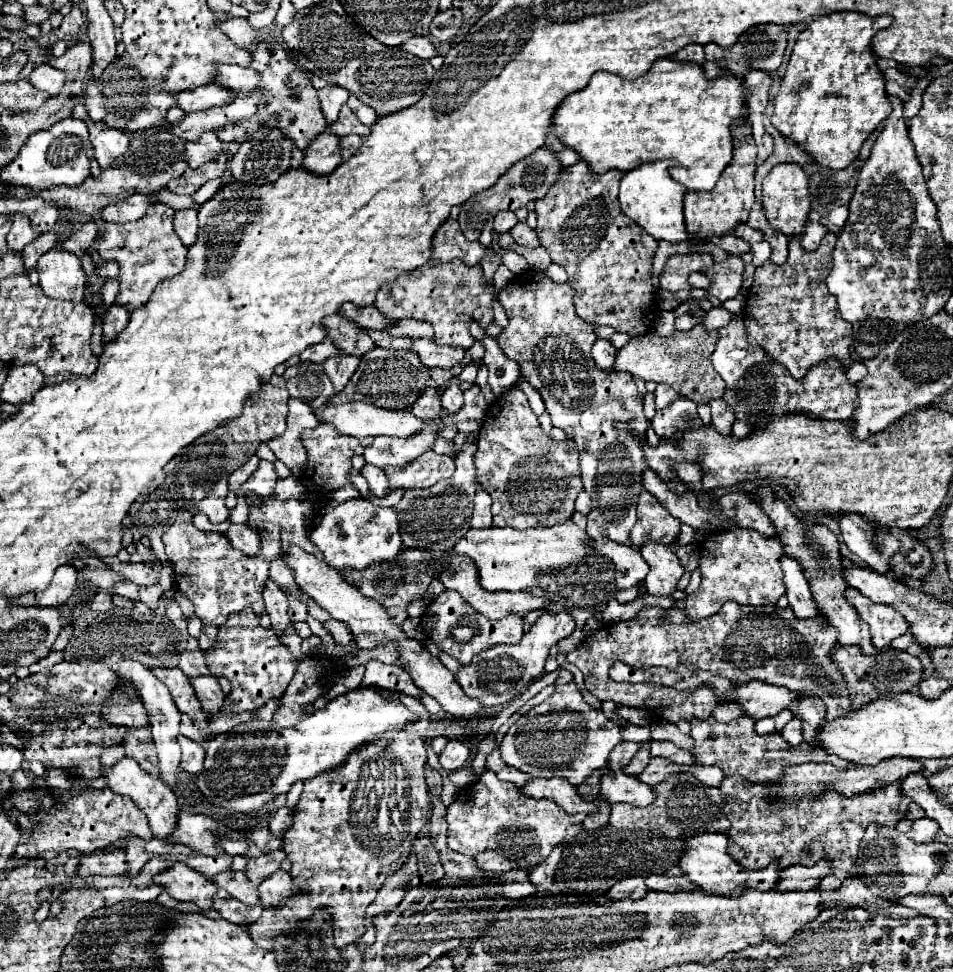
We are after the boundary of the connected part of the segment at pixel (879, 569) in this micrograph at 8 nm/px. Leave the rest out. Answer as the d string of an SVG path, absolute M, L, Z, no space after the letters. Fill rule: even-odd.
M842 515L842 517L836 517L836 521L840 523L840 531L842 531L842 539L846 543L846 547L858 555L864 565L880 575L892 575L892 569L888 565L888 559L882 557L876 547L874 547L874 533L872 533L872 527L870 523L860 517L860 515Z

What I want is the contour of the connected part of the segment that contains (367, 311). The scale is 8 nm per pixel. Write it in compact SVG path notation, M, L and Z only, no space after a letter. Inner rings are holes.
M346 303L346 305L340 305L340 315L346 317L348 321L352 321L354 325L360 325L364 329L386 329L388 323L396 323L394 319L382 315L374 305L370 307L356 307L352 303Z

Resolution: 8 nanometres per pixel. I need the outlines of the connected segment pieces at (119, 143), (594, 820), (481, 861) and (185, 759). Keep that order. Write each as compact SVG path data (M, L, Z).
M80 103L72 117L84 121L88 125L88 133L90 133L90 141L92 141L92 149L94 149L94 157L100 163L102 169L112 167L112 159L122 157L128 151L128 135L120 129L112 129L108 125L104 125L102 121L92 121L88 119L88 111L84 107L84 103Z
M599 800L598 807L599 812L596 815L585 818L582 824L583 831L595 830L607 824L610 815L610 805L603 800Z
M484 851L484 853L478 853L474 857L478 869L482 871L488 871L488 873L504 873L504 871L510 871L514 869L514 863L504 857L504 853L496 853L496 851Z
M178 737L180 749L182 749L182 763L180 767L192 775L200 775L204 771L204 755L206 751L192 739L188 737Z

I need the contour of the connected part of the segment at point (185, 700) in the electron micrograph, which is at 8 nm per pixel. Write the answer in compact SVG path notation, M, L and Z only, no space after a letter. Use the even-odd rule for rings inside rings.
M158 667L158 669L152 669L152 673L156 673L156 677L160 677L160 681L164 681L164 685L170 689L180 713L186 713L194 721L202 721L202 723L210 719L208 713L204 715L200 707L200 699L196 697L188 677L180 669L160 669Z

